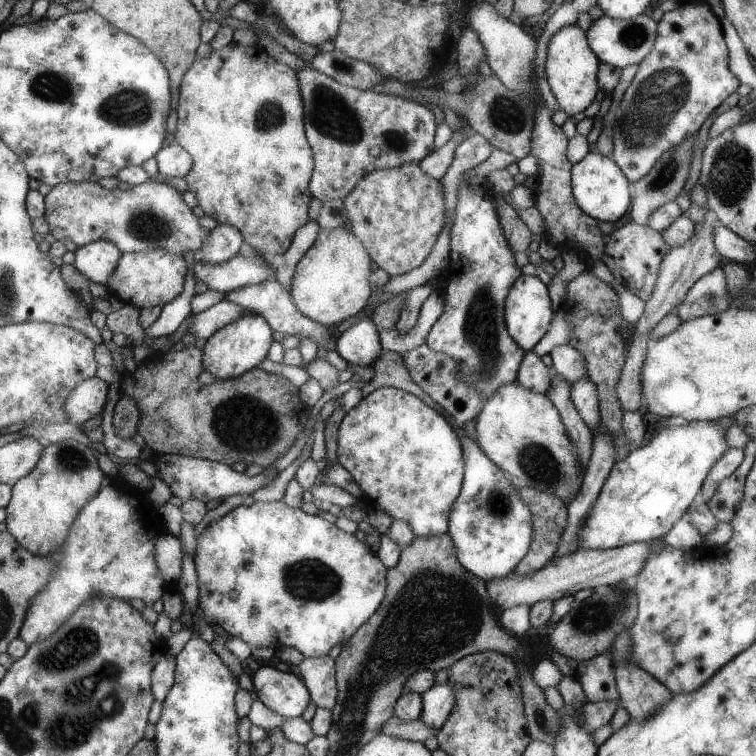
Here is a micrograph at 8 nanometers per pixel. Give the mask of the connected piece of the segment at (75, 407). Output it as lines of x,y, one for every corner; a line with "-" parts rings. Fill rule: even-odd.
87,378
71,390
66,399
66,422
80,427
102,411
107,398
108,384
99,378

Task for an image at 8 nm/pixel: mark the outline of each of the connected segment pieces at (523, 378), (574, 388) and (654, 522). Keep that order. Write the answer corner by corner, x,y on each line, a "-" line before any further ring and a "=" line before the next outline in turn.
526,351
515,381
534,393
543,395
550,386
551,375
550,369
543,365
540,357
=
579,378
570,386
569,402
573,404
581,422
585,424
591,434
601,425
598,410
598,394
595,386
588,378
=
709,420
665,428
645,446
615,462
579,530
577,549
613,549
662,539
696,499
709,468
729,450
722,429
725,428

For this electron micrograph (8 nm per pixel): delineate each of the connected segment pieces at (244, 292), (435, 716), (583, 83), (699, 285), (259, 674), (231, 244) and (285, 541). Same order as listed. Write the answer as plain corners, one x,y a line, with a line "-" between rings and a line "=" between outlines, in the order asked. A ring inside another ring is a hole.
273,278
265,280
265,282
260,282
259,284
243,286
243,288
235,288
235,290
231,290
231,292
223,294
225,294
223,300
231,301
236,305
242,306
244,310
251,310
251,312
261,314
268,324
271,325
271,330
297,338
300,338
301,336
309,336
309,338
315,340
317,348
325,350
335,349
337,338
333,338
331,327
313,322
310,318
307,318
306,315
301,314
301,312
295,308
289,291
286,288
283,288
=
449,682
434,684
420,696
422,699
422,712
418,720
425,722
437,732
455,704
455,694
451,690
451,684
=
577,23
558,28
547,43
546,63
544,66
545,78
561,112
572,117
583,110
589,103
600,96
597,72
600,61
590,49
586,33
=
717,265
713,270
698,278
686,292
686,297
673,312
681,322
715,314
728,308
728,292
723,269
=
260,664
251,680
255,699
283,719
300,717
310,701
306,684
293,674
=
228,224
215,225
203,238
201,248
193,256
199,262
206,262
207,266
219,266
233,258
239,250
243,239
234,226
=
282,501
276,502
254,502
251,506
237,506
219,520
213,520
205,526
205,530
197,536
197,546
193,554
193,563
197,572
198,600
203,612
203,620
209,627
215,623
230,637
241,638
253,649
263,648
270,652
274,648
291,647
295,648
303,657
318,658
327,655
331,646
338,642
345,642
354,634
359,626
368,621
381,605
386,591
386,574
388,570
383,566
381,560
371,550
359,542
353,534
341,532
335,524
325,522
321,516
307,516
303,510
289,508

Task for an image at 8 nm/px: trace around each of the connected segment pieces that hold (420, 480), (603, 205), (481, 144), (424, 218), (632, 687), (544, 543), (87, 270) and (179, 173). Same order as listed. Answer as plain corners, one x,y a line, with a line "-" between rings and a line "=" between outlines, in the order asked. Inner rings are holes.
382,387
380,391
372,393
365,391
365,396
362,398
362,401
357,402
349,412
345,413
343,420
341,420
339,426
337,426
335,454
337,463
349,472
355,484
361,488
365,503
369,507
378,506
383,513
390,516
393,522
397,522
397,520
399,520
399,522
407,522
407,526
409,526
409,530
413,532
414,537
431,538
431,536
448,533
450,512
462,489
461,480
463,480
464,455
461,454
461,446
459,446
457,436
451,434
449,424
447,424
437,412
433,412
429,406
425,406
417,396
413,396
413,394
394,387
=
589,151
579,162
576,162
570,169
570,183
573,187
574,198
577,200
581,209
594,218
597,222
615,223
621,216
628,212
629,202
629,182
625,180
626,175
622,169
615,164
609,157
599,153
=
475,133
465,138
455,147
451,164
442,176
443,188
446,194
447,218
449,224
453,221
453,210
455,210
455,188
460,182
460,175
483,162
494,148
479,134
=
418,162
367,173
342,201
351,232
355,238
362,239
374,268
383,270
389,277
417,268
443,226
441,186
425,174
=
629,628
619,630
613,645
606,651
610,654
610,658
614,659
614,683
616,690
616,698
618,707
625,708
628,712
630,720
635,722
643,722
647,720
651,714
655,714
655,710
659,710
667,698
672,698
673,694
662,686
653,675
647,670
643,670
641,666
633,659
634,636
631,635
=
520,486
518,493
534,516
534,538
530,543
530,549
511,572
523,578
542,568
555,552
557,540
565,528
567,510
566,505
553,494
=
97,239
76,248
72,265
88,281
105,286
121,256
115,242
=
170,141
154,154
158,174
169,178
184,178
193,165
191,155
179,144

